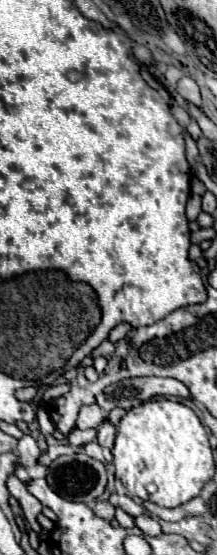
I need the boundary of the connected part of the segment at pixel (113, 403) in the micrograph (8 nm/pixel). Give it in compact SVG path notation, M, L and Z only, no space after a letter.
M127 378L117 384L109 384L95 400L101 410L109 412L113 408L129 410L133 400L145 402L155 396L189 398L189 390L175 378Z

